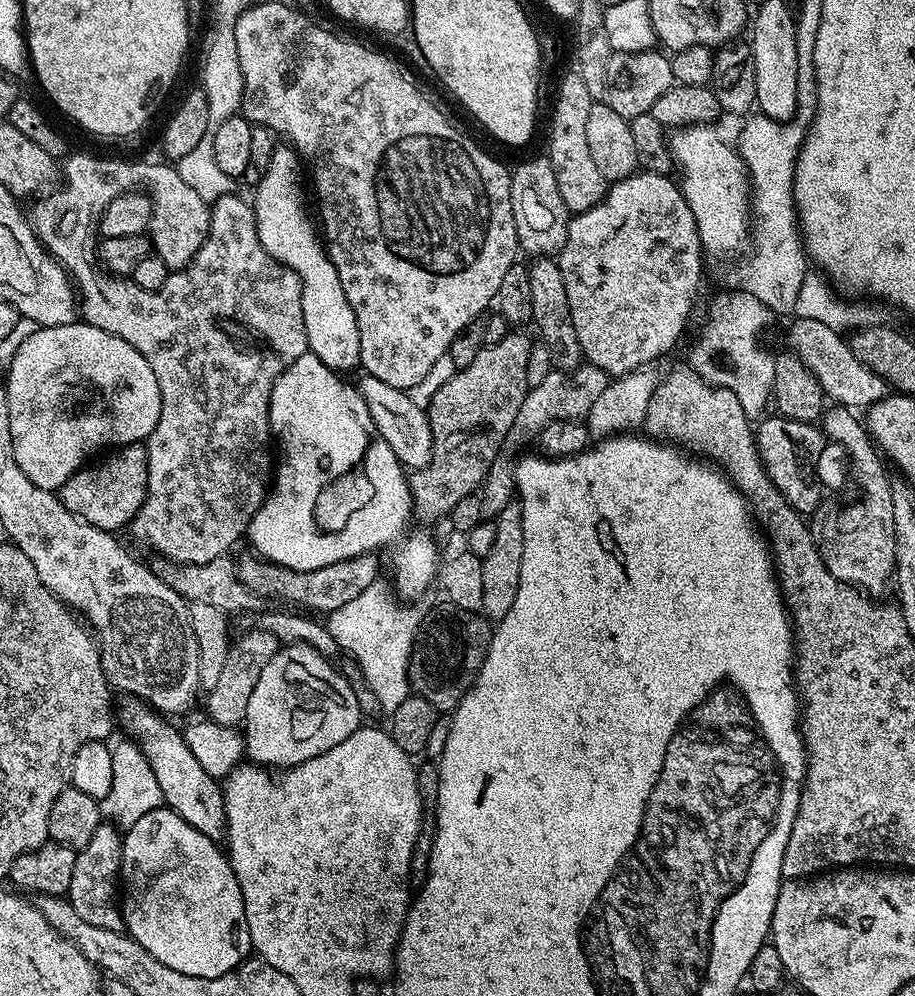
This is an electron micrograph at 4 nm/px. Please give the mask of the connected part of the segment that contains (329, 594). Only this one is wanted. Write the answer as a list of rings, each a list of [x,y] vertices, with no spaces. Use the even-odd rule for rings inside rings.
[[[252,554],[247,555],[238,560],[235,565],[235,574],[249,591],[268,600],[269,598],[285,600],[288,603],[285,605],[295,606],[300,610],[311,610],[313,613],[327,614],[338,610],[338,606],[346,606],[346,602],[358,598],[362,590],[377,583],[379,576],[376,575],[380,572],[380,564],[372,554],[355,556],[309,572],[295,572],[289,568],[283,568],[281,564],[271,564],[269,560],[261,560]],[[292,604],[297,604],[297,606]],[[308,608],[313,608],[313,610]]]

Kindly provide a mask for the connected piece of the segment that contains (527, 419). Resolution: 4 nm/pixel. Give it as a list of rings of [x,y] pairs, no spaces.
[[[587,362],[581,363],[579,368],[571,370],[551,370],[540,381],[529,387],[526,398],[522,402],[522,410],[518,410],[518,418],[514,418],[514,426],[510,437],[511,443],[520,444],[523,440],[539,437],[543,428],[555,420],[583,421],[588,415],[590,406],[606,390],[610,379],[607,372],[598,366]]]

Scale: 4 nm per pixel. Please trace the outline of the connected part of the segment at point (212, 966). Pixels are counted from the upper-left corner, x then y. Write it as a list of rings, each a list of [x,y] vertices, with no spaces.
[[[167,806],[142,814],[138,822],[127,825],[122,837],[120,874],[124,928],[127,935],[142,946],[142,950],[158,958],[162,966],[170,966],[170,970],[178,970],[194,978],[225,976],[249,959],[252,943],[250,926],[246,926],[242,890],[232,863],[217,841],[206,838],[202,830],[194,830],[186,818]]]

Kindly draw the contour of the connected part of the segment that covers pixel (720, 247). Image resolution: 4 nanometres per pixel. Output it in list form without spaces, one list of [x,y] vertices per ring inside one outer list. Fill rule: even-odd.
[[[694,124],[687,128],[678,128],[671,133],[670,147],[675,167],[680,168],[678,183],[686,202],[690,206],[690,214],[694,214],[694,222],[698,226],[701,249],[709,257],[728,256],[740,248],[740,243],[750,236],[750,177],[743,158],[731,143],[728,144],[716,133],[712,126]]]

